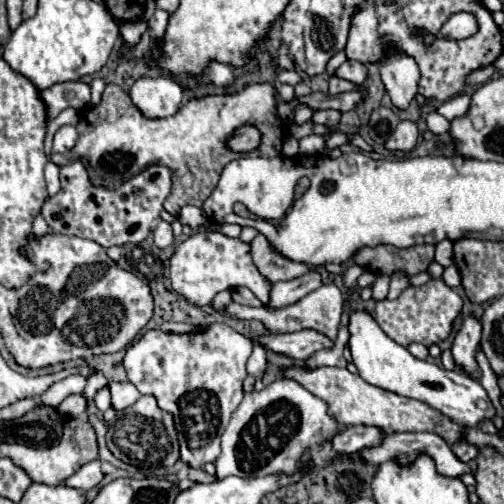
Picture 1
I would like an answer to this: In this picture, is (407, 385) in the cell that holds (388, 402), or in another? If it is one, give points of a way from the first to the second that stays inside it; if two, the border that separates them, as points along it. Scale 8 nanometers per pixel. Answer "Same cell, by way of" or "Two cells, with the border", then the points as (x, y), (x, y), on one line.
Two cells, with the border (369, 383), (398, 395), (423, 401), (427, 405)

